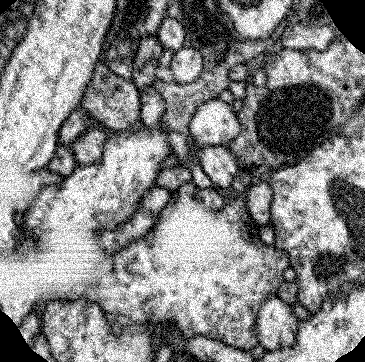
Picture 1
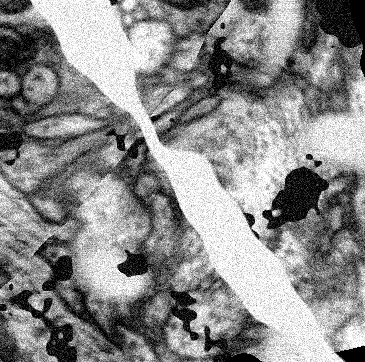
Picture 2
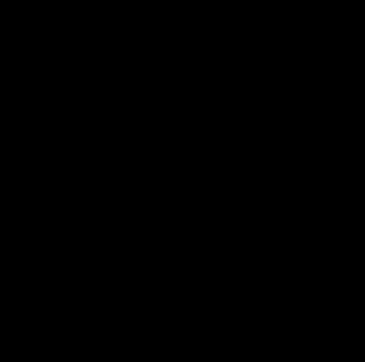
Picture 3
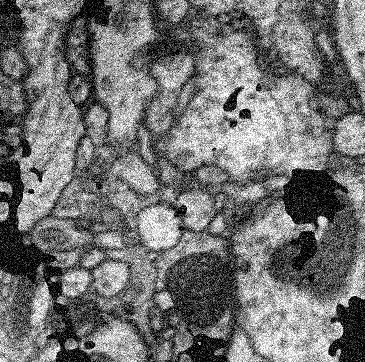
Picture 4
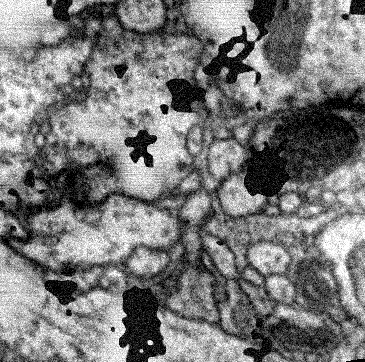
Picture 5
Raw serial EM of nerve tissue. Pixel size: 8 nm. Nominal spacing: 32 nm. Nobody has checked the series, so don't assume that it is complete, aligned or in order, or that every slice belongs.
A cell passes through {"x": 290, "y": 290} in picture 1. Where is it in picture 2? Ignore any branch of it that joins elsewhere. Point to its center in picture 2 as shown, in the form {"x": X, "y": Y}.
{"x": 312, "y": 98}

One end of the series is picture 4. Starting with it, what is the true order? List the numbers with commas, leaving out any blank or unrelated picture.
4, 5, 2, 1

